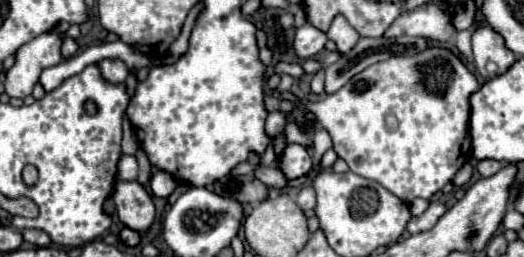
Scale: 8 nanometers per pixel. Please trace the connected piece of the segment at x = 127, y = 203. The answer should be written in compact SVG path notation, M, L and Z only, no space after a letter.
M118 181L112 199L116 203L118 217L126 227L144 233L152 225L154 203L148 191L138 181Z

